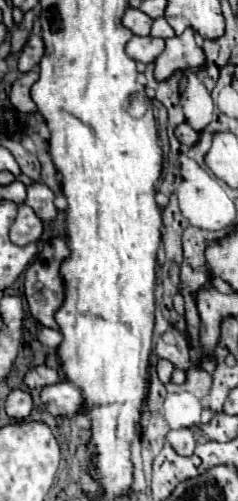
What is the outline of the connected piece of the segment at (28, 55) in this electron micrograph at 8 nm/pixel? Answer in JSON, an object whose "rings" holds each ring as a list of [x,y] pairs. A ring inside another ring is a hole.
{"rings":[[[32,34],[30,40],[28,40],[28,44],[26,44],[24,50],[22,50],[20,60],[18,60],[18,70],[20,70],[20,72],[30,72],[30,70],[34,70],[34,68],[40,64],[44,52],[46,52],[46,48],[44,48],[42,38]]]}

